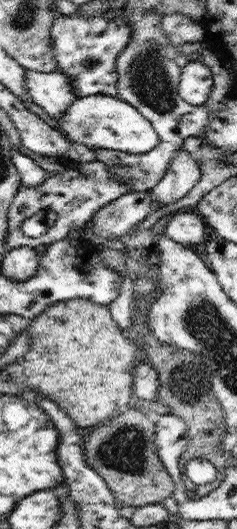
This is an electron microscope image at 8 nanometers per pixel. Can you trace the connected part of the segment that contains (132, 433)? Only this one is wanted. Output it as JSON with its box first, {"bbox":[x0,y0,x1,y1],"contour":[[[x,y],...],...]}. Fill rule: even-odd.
{"bbox":[84,405,173,507],"contour":[[[134,405],[109,420],[107,425],[89,433],[84,443],[86,463],[95,469],[113,492],[117,507],[141,507],[150,503],[162,503],[173,495],[172,478],[164,469],[154,443],[156,423],[154,416],[140,412]]]}

